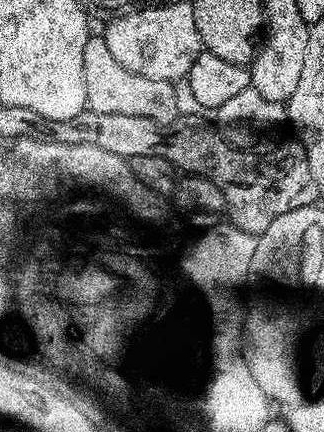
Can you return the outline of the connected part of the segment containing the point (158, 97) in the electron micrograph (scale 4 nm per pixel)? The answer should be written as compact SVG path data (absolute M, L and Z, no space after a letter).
M87 35L82 42L82 90L84 104L91 112L100 114L136 114L140 118L152 118L161 124L172 124L179 119L176 108L175 85L169 80L157 80L156 78L144 78L144 74L132 74L132 70L124 70L116 58L112 58L112 50L108 50L105 35Z

